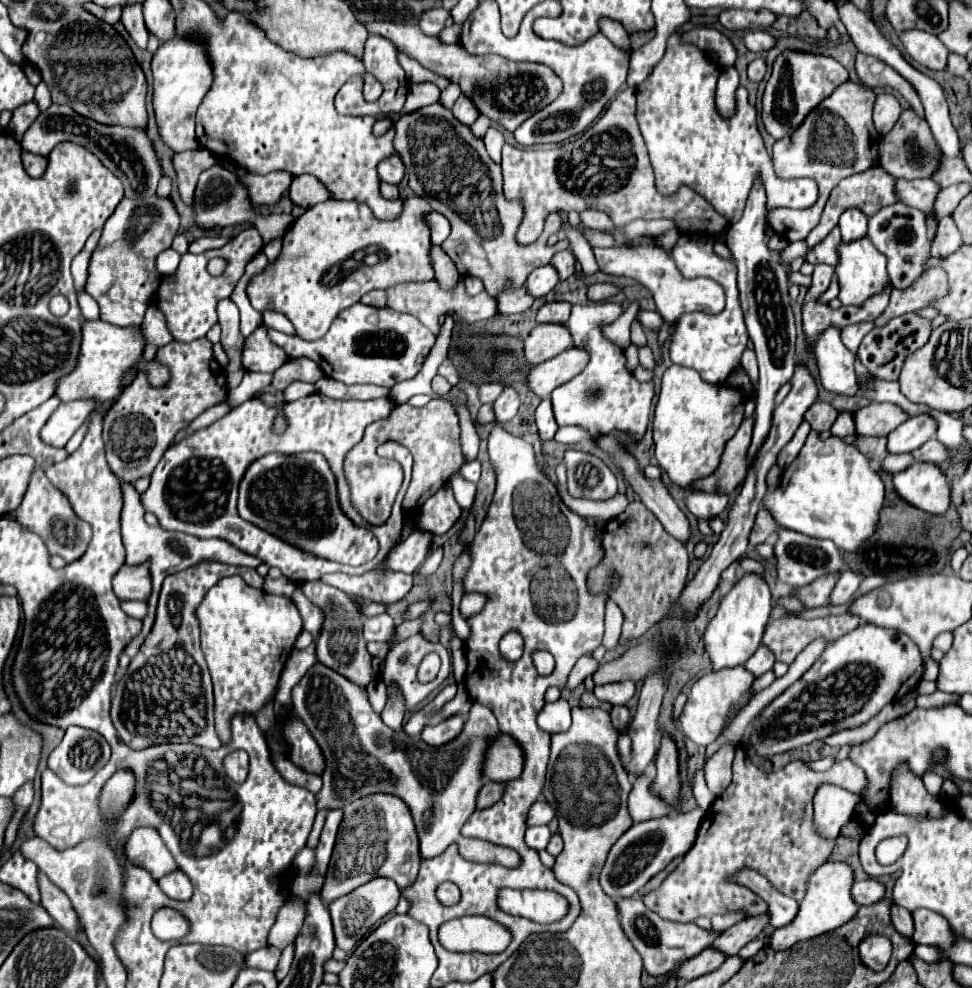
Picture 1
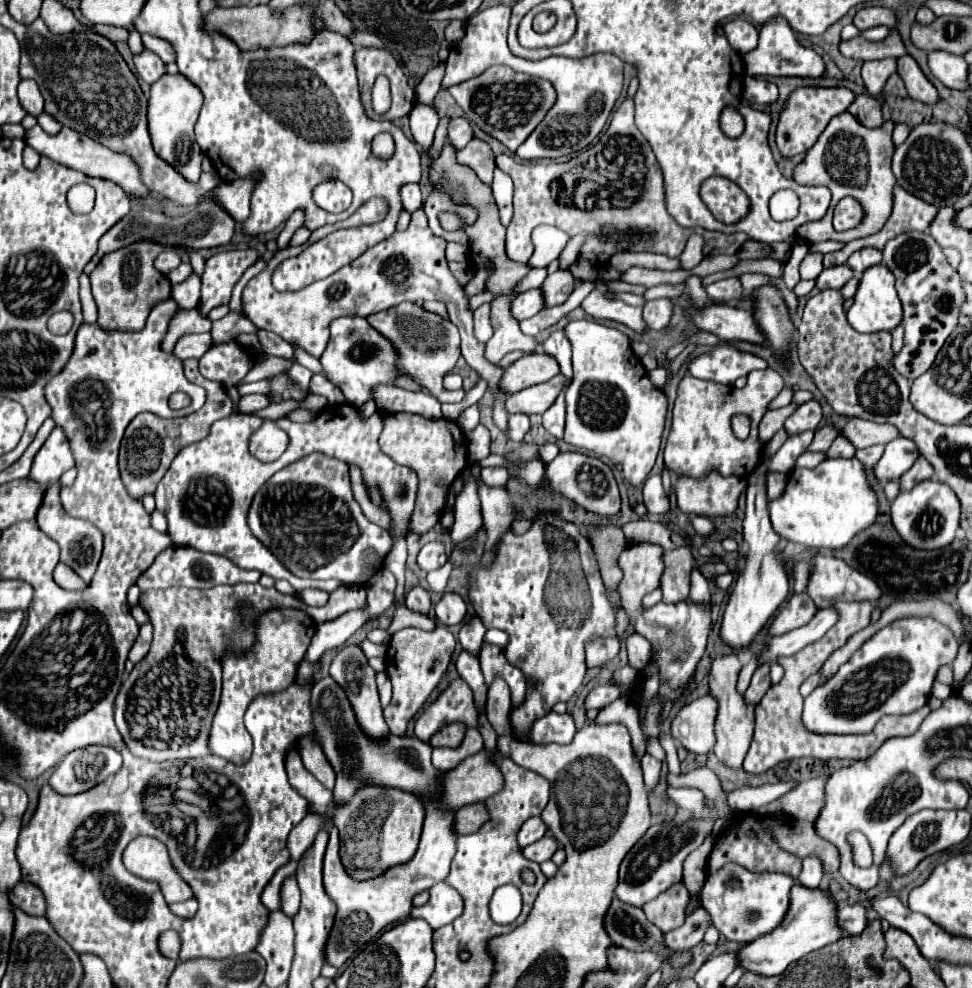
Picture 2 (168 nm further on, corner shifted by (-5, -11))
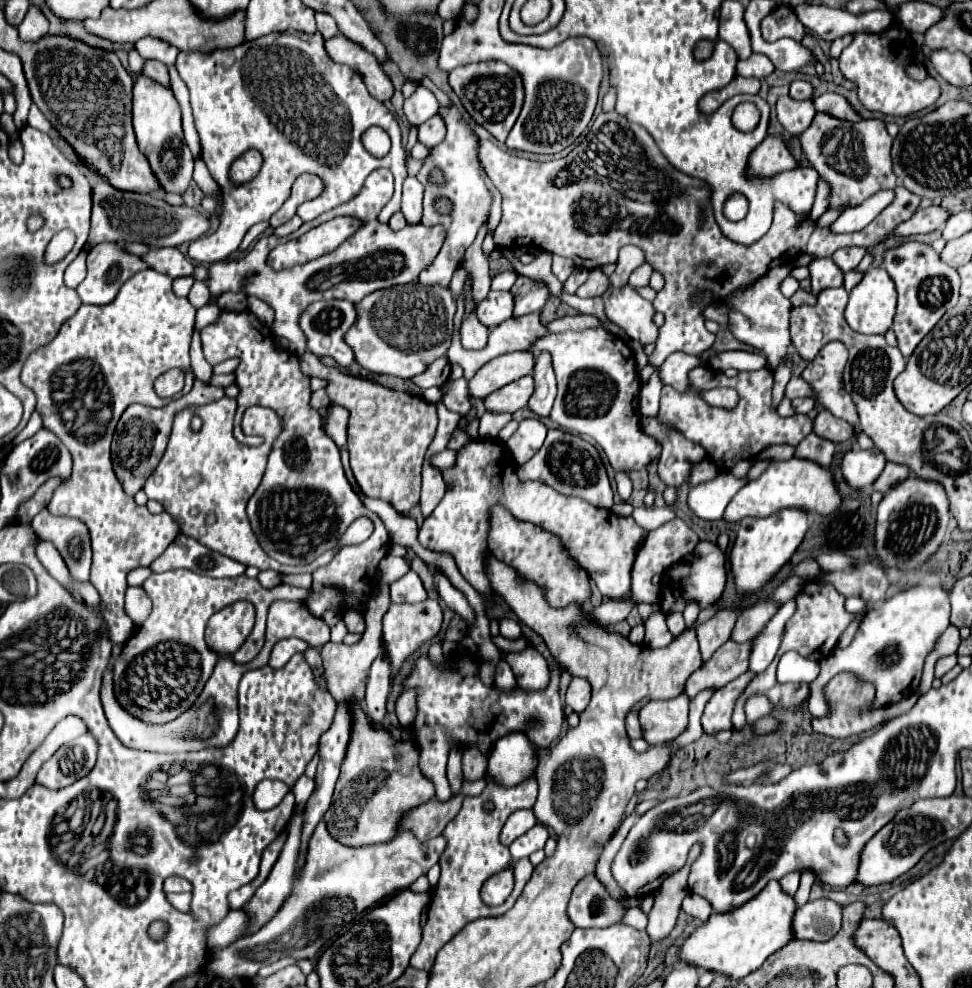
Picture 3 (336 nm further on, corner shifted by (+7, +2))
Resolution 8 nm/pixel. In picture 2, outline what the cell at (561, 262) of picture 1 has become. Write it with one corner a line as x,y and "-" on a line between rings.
556,271
544,279
540,291
544,295
544,305
554,307
568,299
574,289
574,277
570,271

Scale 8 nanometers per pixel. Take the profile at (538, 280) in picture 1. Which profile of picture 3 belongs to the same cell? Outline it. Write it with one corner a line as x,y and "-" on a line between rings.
492,292
486,296
486,300
478,306
478,320
488,326
490,330
496,328
496,324
504,322
512,316
514,310
514,298
512,292

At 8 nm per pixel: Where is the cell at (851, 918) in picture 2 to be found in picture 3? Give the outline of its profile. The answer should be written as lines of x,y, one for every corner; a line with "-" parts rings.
830,898
806,902
794,918
796,938
804,940
830,940
842,926
842,906

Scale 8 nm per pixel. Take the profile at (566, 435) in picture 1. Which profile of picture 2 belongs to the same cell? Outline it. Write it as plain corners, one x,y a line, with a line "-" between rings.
544,443
544,445
538,449
538,459
540,459
542,463
550,463
550,461
556,457
556,453
558,453
558,449
556,449
554,443

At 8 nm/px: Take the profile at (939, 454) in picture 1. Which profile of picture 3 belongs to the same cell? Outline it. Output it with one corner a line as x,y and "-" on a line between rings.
888,462
884,472
878,476
878,480
874,482
874,490
880,492
888,492
896,482
902,482
904,478
910,476
910,468
906,464
898,464
898,462

